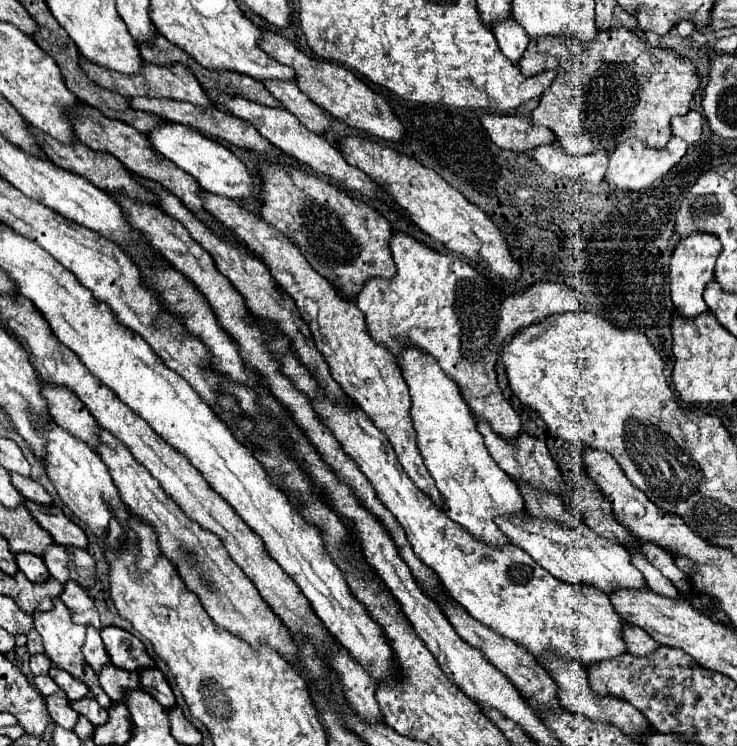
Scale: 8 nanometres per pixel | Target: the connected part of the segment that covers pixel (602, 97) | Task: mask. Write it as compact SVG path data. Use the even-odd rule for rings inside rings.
M625 27L599 31L597 39L579 45L573 37L545 37L531 41L519 69L525 77L555 69L563 73L553 87L543 93L531 113L535 127L547 127L569 155L585 155L597 149L613 151L625 139L639 139L647 147L659 149L671 139L671 119L685 115L693 93L699 87L695 67L671 49L653 47Z

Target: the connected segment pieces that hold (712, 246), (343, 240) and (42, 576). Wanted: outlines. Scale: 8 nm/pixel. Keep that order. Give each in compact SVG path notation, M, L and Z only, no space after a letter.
M711 233L689 235L675 247L669 263L669 279L671 279L669 285L671 285L671 301L675 305L677 315L697 317L707 311L707 305L703 301L703 291L713 281L713 267L715 267L715 259L719 257L719 251L721 251L721 243Z
M261 165L263 207L261 217L281 231L305 259L331 283L339 285L345 299L353 301L373 277L391 279L395 263L389 249L391 227L385 217L339 187L285 165Z
M21 553L21 555L15 555L17 559L17 565L19 569L25 573L25 577L33 583L43 583L47 577L49 577L49 571L43 563L41 557L37 555L29 555L29 553Z

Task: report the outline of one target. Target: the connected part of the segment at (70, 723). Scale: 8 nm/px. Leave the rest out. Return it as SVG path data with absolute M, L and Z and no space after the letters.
M57 691L57 693L47 697L47 709L49 709L51 719L55 721L55 725L61 725L65 729L75 727L79 715L71 709L71 703L69 703L69 699L65 699L63 691Z

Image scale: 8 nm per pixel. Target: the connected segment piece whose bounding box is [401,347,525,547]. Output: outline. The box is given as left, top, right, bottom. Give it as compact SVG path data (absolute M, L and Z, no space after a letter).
M409 347L401 357L403 377L411 393L411 419L417 431L417 445L425 459L425 467L437 483L445 499L445 513L455 523L463 525L475 539L489 547L509 545L511 539L497 527L495 517L525 515L525 501L517 483L497 467L483 445L483 435L477 431L469 407L459 395L457 385L447 379L441 367L417 347Z

